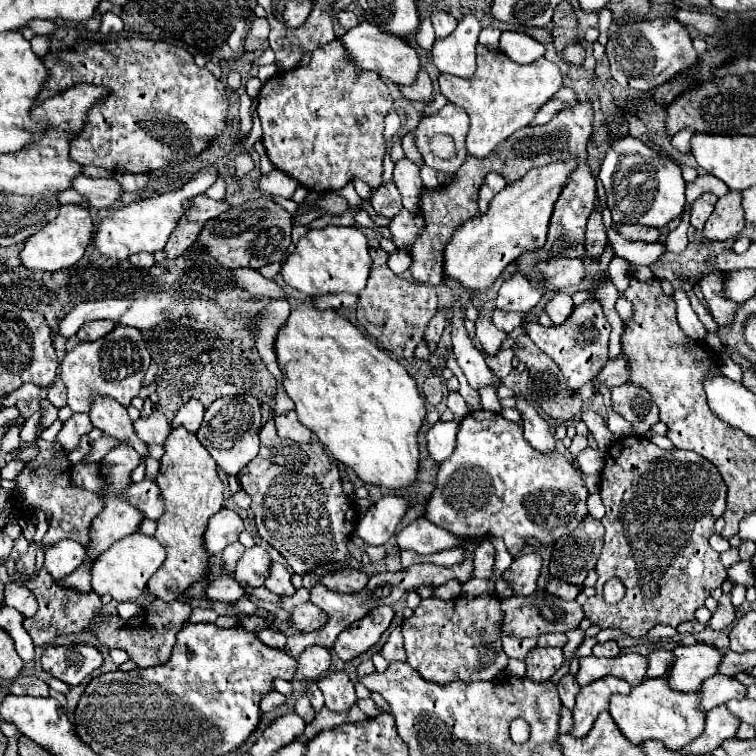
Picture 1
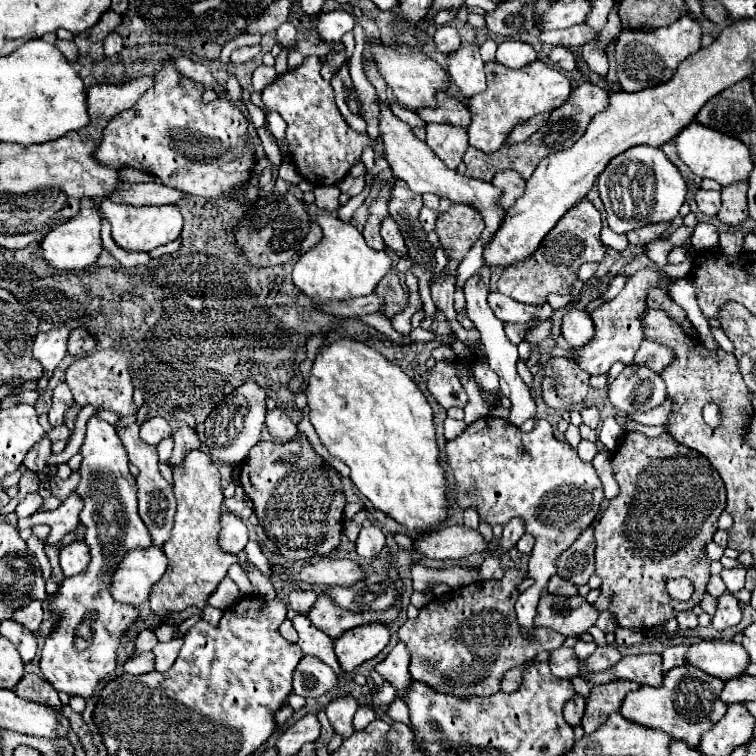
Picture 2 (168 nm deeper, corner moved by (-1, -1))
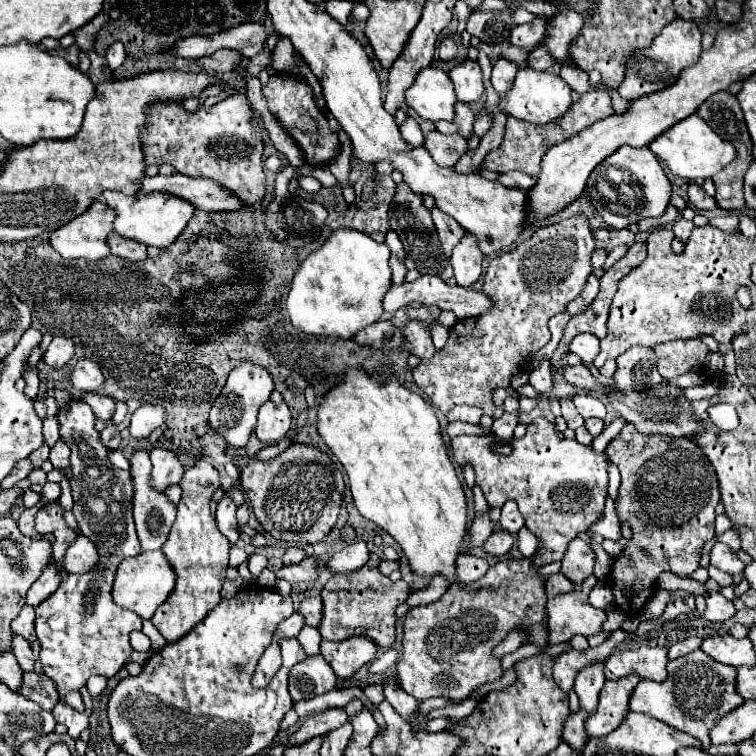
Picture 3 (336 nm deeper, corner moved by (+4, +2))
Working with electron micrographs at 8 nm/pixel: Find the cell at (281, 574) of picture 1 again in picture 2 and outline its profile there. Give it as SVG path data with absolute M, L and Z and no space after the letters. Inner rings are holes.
M292 590L288 596L288 606L294 612L306 614L306 610L316 602L316 592L314 590Z

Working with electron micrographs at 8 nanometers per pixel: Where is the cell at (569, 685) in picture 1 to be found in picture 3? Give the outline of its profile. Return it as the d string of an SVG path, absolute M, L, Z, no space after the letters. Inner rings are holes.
M579 709L575 715L569 715L567 719L567 725L563 729L563 741L567 745L571 745L571 749L575 749L577 753L583 751L583 745L587 743L589 735L585 733L585 719L589 715L583 713L583 709Z

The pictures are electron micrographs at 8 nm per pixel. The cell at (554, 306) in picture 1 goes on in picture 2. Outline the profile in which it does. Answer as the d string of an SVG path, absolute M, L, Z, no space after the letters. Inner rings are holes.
M572 308L562 316L562 336L570 346L582 348L592 338L592 334L594 334L594 328L588 312Z

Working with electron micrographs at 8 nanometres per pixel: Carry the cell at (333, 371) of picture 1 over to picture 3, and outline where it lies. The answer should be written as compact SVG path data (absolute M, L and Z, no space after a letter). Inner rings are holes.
M347 369L343 381L321 401L317 431L345 467L357 511L397 541L409 559L411 571L419 577L443 575L449 583L453 583L455 563L467 537L467 499L447 455L431 403L405 389L397 377L379 377L367 375L359 369Z

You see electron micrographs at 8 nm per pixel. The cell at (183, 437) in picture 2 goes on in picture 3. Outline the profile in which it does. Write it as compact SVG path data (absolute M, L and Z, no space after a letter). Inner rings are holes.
M153 449L151 451L151 463L153 463L151 487L157 493L165 493L167 487L177 485L181 481L183 467L181 467L175 451L169 451L169 449Z

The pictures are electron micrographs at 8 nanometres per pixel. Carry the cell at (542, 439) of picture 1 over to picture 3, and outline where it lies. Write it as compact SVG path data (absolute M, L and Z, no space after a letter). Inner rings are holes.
M465 233L463 239L453 247L451 255L451 265L455 271L457 285L461 287L473 285L481 275L481 261L483 253L479 251L477 239L471 233Z

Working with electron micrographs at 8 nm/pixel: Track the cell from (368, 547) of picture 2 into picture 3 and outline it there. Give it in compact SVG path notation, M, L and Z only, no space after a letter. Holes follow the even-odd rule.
M355 541L351 545L347 545L345 549L341 549L339 553L335 553L325 567L331 573L339 573L339 575L347 575L353 573L355 569L361 569L369 559L369 551L367 551L367 543L365 541Z

